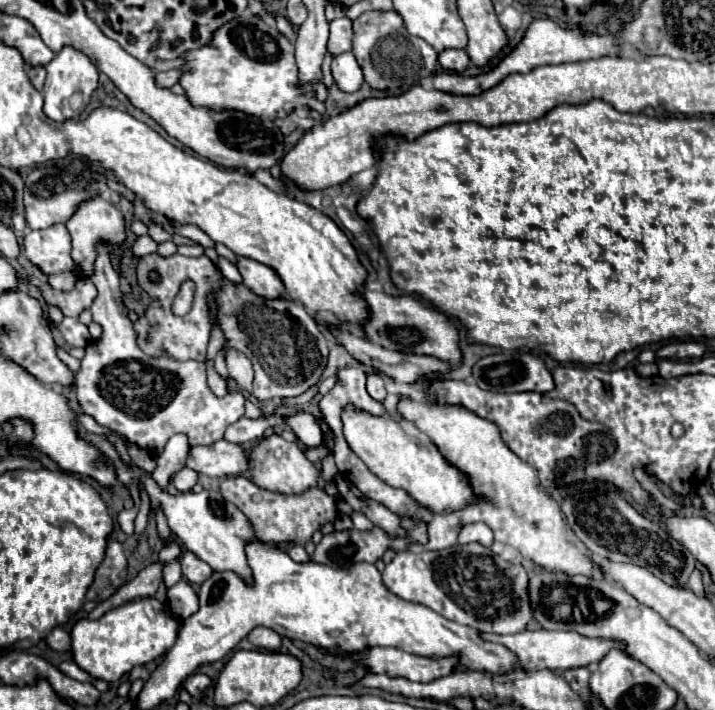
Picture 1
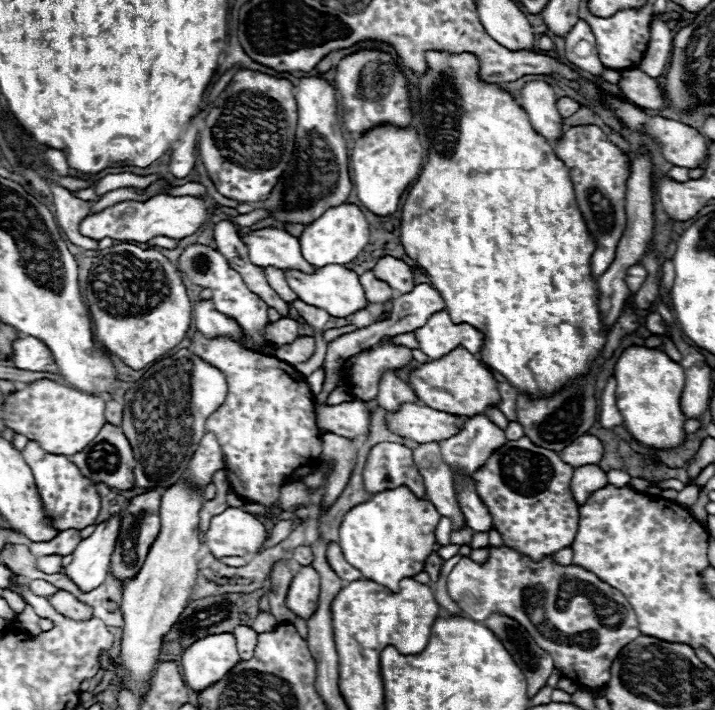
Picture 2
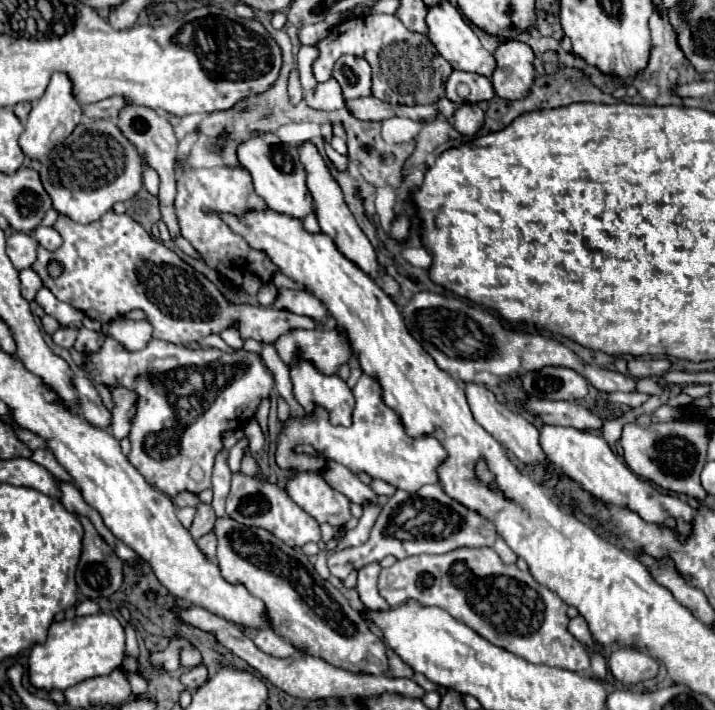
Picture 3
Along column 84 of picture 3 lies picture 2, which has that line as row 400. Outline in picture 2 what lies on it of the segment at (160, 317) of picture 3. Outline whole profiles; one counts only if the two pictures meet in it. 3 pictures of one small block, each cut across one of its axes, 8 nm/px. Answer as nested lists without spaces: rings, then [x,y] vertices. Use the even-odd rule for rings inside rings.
[[[194,332],[190,350],[200,356],[204,362],[216,366],[224,376],[228,378],[228,396],[224,404],[212,412],[206,420],[206,432],[214,432],[216,440],[222,446],[222,452],[226,456],[226,470],[236,476],[228,476],[228,482],[232,490],[248,502],[262,504],[272,514],[266,514],[264,518],[276,518],[284,510],[278,506],[280,488],[288,484],[290,480],[300,480],[304,476],[310,476],[314,470],[318,470],[318,458],[322,452],[322,432],[316,424],[316,412],[314,412],[314,394],[310,392],[310,386],[306,382],[306,376],[300,374],[294,366],[266,354],[250,352],[236,342],[228,338],[206,338],[200,332]]]

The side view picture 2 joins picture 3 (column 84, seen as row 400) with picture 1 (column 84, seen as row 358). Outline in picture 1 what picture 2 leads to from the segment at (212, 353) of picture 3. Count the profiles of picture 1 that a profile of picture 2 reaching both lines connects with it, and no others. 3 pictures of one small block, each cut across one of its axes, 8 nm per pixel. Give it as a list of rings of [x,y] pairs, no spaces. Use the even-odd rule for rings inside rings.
[[[108,244],[98,246],[98,260],[92,276],[98,296],[90,310],[94,322],[102,326],[102,334],[86,346],[80,370],[76,372],[78,402],[82,410],[98,424],[124,436],[130,444],[150,450],[152,454],[156,452],[156,456],[174,434],[186,434],[190,446],[210,446],[218,442],[224,438],[226,426],[244,416],[246,400],[242,392],[228,390],[226,396],[218,398],[206,382],[204,362],[180,362],[166,356],[166,352],[148,356],[138,348],[134,322],[128,318],[128,308],[120,290],[120,276],[114,272],[108,252]],[[110,366],[120,366],[122,372],[104,372]]]

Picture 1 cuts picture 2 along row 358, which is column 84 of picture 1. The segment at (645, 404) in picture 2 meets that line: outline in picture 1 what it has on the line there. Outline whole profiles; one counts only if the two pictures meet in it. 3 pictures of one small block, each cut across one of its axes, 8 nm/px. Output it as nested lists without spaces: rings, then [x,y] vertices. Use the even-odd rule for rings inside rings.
[[[140,598],[108,610],[100,620],[78,620],[72,626],[72,660],[92,678],[116,682],[134,666],[162,656],[178,636],[180,620],[156,598]]]

